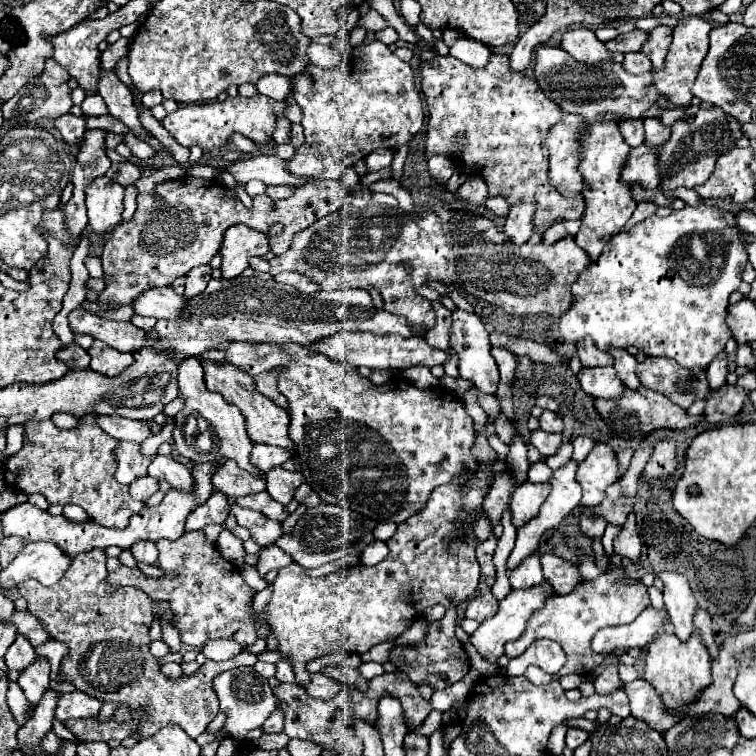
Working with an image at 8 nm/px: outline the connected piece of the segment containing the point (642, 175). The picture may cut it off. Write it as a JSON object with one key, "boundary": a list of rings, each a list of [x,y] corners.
{"boundary":[[[646,144],[628,152],[620,180],[628,186],[642,186],[646,190],[658,186],[658,148],[648,150]]]}

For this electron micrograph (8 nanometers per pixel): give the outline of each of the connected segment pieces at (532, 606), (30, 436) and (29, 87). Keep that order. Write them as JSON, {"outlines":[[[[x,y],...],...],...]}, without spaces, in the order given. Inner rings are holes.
{"outlines":[[[[542,582],[542,584],[538,584],[538,586],[530,588],[530,590],[514,590],[514,592],[510,592],[510,594],[500,602],[500,610],[496,612],[496,616],[492,616],[490,620],[482,622],[480,628],[470,636],[470,644],[472,644],[486,660],[496,662],[498,656],[504,654],[504,644],[510,642],[510,640],[516,640],[518,636],[522,636],[522,632],[524,632],[524,628],[526,628],[526,620],[530,620],[532,612],[538,610],[538,608],[542,608],[544,600],[546,600],[548,596],[552,596],[552,594],[554,594],[554,588],[552,588],[550,584],[546,584],[546,582]]],[[[96,414],[94,418],[80,418],[80,424],[72,430],[60,430],[52,420],[30,420],[24,424],[22,450],[4,462],[4,480],[24,494],[44,494],[50,504],[78,504],[92,522],[106,528],[126,528],[130,516],[138,514],[144,504],[132,500],[128,486],[114,480],[118,464],[114,448],[118,444],[96,424]]],[[[48,58],[46,60],[46,68],[42,72],[42,76],[30,80],[30,84],[26,84],[26,88],[20,88],[12,100],[8,100],[2,108],[2,114],[4,118],[8,120],[14,120],[14,122],[40,122],[40,120],[48,120],[54,116],[60,116],[60,114],[66,114],[70,112],[72,108],[72,98],[70,98],[70,86],[68,86],[68,80],[70,80],[70,74],[66,68],[62,68],[56,60]]]]}

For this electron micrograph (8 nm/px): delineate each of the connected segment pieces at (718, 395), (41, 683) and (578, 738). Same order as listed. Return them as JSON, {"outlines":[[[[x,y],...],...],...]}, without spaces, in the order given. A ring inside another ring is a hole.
{"outlines":[[[[724,384],[718,388],[704,406],[704,422],[708,424],[724,424],[732,416],[736,416],[746,400],[746,392],[740,386]]],[[[36,658],[36,662],[26,668],[18,678],[20,688],[24,690],[28,702],[40,702],[42,694],[50,688],[50,664],[46,658]]],[[[568,728],[568,732],[566,732],[566,746],[568,746],[570,750],[574,750],[574,748],[578,748],[580,744],[584,744],[584,742],[588,740],[588,736],[590,736],[590,732],[586,732],[586,730]]]]}

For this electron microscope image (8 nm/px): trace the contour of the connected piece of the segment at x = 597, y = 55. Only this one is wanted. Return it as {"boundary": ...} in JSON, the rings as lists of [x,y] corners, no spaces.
{"boundary":[[[588,28],[566,30],[560,38],[560,46],[582,64],[596,64],[596,62],[612,58],[612,54],[606,52],[604,44]]]}

